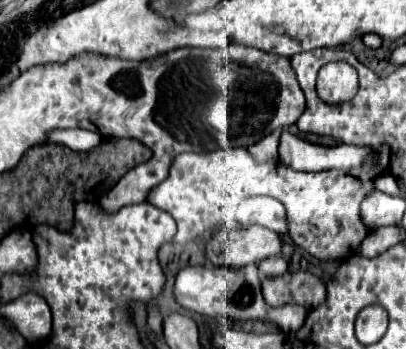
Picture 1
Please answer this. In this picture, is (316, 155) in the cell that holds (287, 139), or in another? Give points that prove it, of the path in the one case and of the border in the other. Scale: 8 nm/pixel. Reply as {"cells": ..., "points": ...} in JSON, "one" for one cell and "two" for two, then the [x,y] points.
{"cells":"one","points":[[301,153]]}

